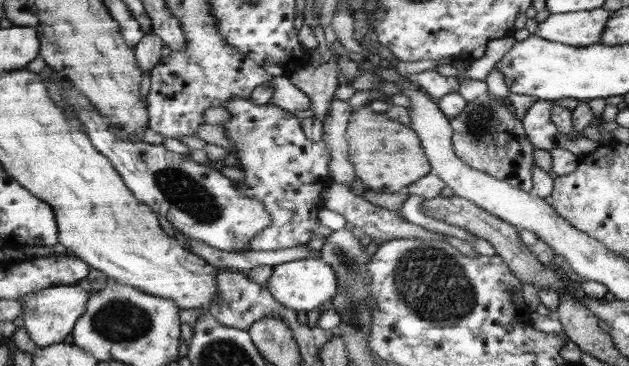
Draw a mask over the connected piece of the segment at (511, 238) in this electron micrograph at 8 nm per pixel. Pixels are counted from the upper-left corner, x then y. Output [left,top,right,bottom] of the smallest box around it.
[421,196,564,292]

